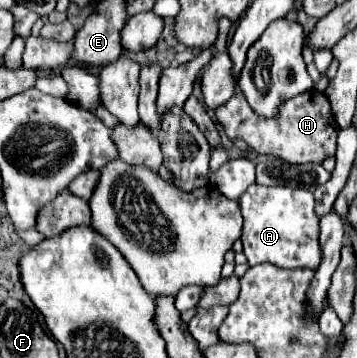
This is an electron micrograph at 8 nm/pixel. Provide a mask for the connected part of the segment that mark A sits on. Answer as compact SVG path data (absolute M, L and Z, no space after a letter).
M250 185L238 199L242 211L242 243L248 265L272 263L282 269L318 269L322 251L318 245L318 217L314 213L314 195L304 189Z

